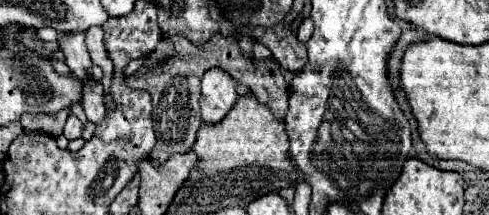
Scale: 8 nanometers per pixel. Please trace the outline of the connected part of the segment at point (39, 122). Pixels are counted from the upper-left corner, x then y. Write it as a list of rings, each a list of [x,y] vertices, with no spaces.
[[[61,110],[57,114],[23,114],[21,116],[21,126],[31,132],[47,132],[51,136],[61,136],[63,126],[67,120],[69,112]]]

